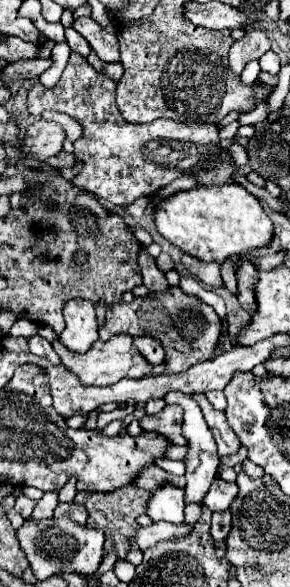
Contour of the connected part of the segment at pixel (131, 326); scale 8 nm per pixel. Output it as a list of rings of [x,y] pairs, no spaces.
[[[173,286],[167,292],[151,292],[133,302],[121,300],[119,304],[113,304],[107,312],[105,324],[99,328],[99,336],[101,340],[109,340],[113,334],[159,338],[167,352],[165,374],[177,374],[211,358],[217,344],[217,314],[209,304],[183,294],[181,288]]]

